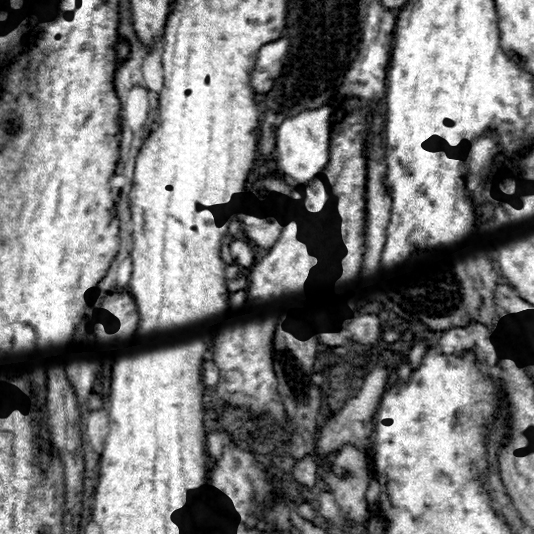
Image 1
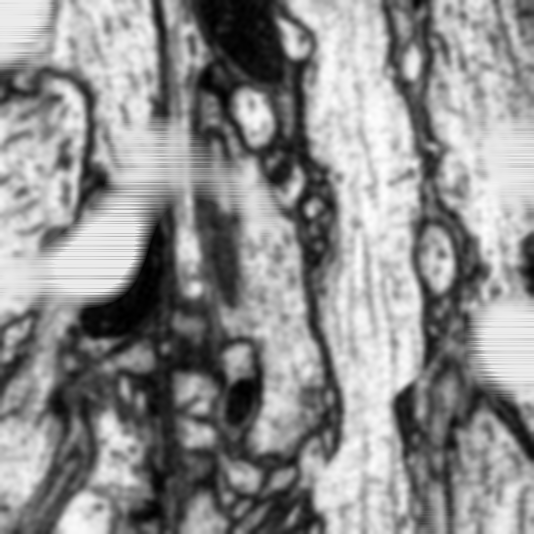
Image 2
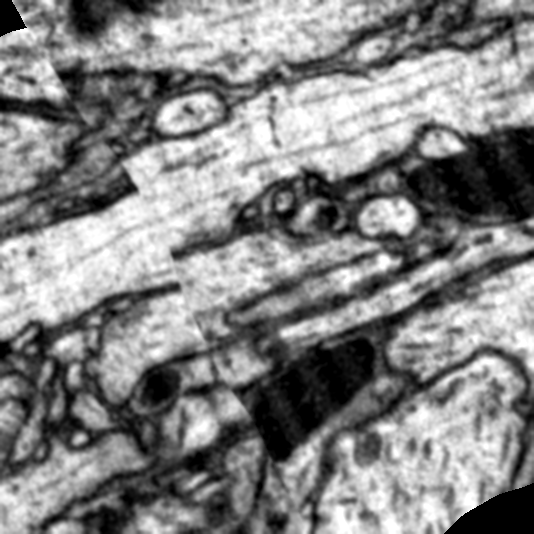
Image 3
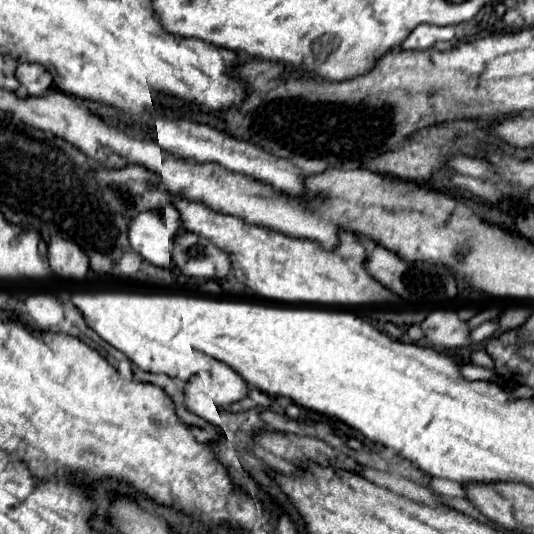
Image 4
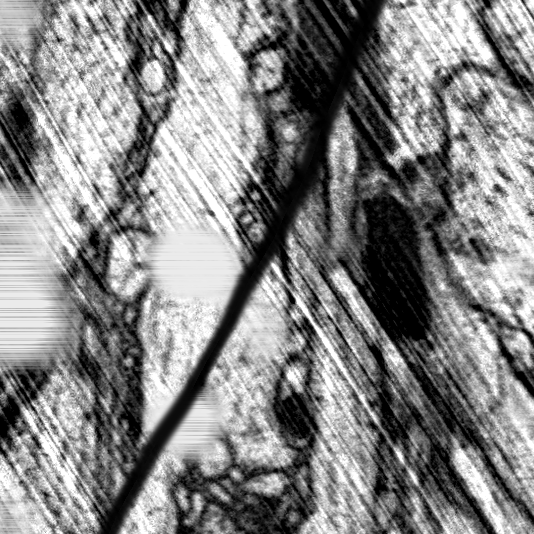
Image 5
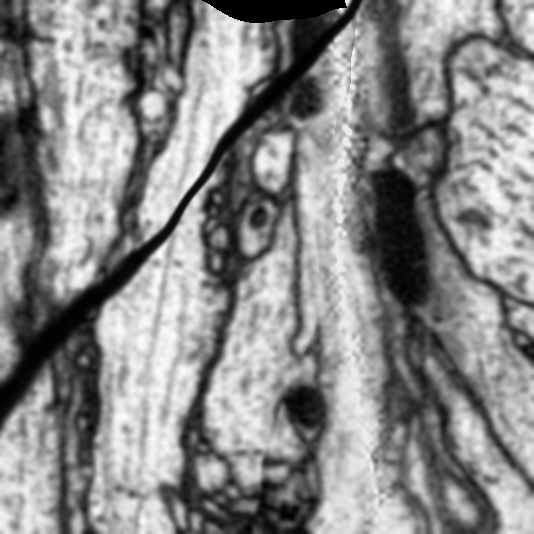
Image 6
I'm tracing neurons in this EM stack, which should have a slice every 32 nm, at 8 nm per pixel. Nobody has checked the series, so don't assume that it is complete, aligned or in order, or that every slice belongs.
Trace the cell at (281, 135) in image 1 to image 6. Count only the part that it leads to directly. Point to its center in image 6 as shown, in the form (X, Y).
(271, 169)

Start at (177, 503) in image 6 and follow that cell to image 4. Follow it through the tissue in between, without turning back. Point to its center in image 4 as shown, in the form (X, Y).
(473, 371)

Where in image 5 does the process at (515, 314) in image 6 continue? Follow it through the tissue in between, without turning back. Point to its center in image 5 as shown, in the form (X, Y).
(519, 345)

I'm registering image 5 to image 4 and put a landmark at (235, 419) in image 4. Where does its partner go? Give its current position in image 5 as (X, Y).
(96, 307)

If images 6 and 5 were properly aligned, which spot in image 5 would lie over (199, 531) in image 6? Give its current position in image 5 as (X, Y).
(200, 510)

